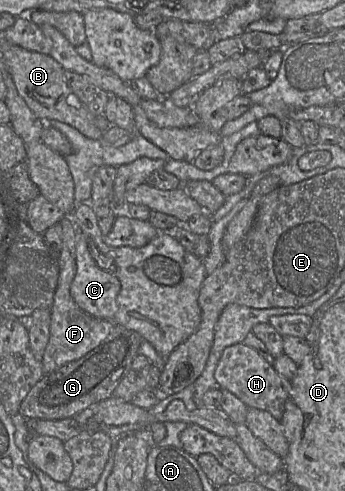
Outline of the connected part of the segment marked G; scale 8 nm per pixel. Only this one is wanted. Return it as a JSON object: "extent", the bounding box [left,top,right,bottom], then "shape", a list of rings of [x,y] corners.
{"extent":[19,324,143,420],"shape":[[[115,324],[98,347],[44,375],[22,401],[19,413],[27,420],[63,420],[112,397],[120,381],[132,370],[131,364],[143,341],[139,333]]]}

